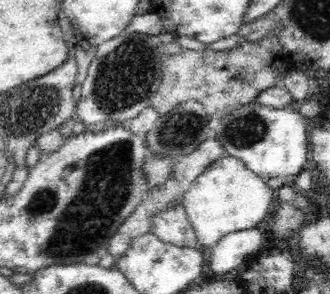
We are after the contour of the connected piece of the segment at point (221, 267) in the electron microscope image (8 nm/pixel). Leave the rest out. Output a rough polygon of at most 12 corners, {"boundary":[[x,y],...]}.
{"boundary":[[256,227],[230,232],[209,250],[220,277],[247,263],[264,245]]}

